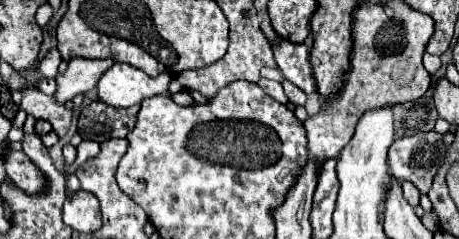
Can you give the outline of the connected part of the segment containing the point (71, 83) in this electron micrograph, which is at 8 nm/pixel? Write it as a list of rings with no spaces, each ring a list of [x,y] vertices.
[[[84,57],[70,59],[66,73],[56,77],[58,91],[54,99],[58,103],[66,103],[72,97],[90,91],[92,87],[96,87],[102,73],[106,73],[114,63],[116,61],[112,61],[110,57],[108,59],[84,59]]]

